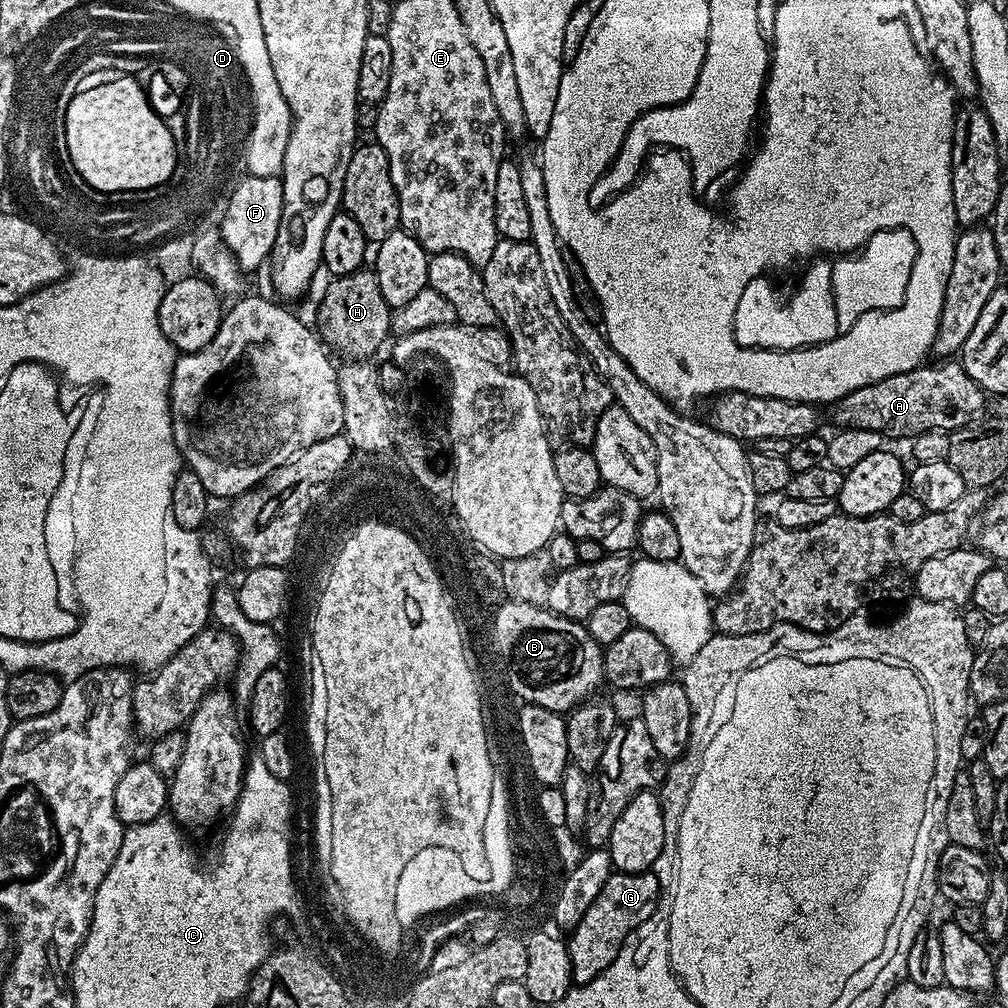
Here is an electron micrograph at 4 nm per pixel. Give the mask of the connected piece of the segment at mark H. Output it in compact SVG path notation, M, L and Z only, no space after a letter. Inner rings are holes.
M372 270L351 272L329 279L325 297L315 312L320 319L318 332L323 343L333 353L341 352L348 360L372 358L379 350L380 343L387 338L388 332L390 333L394 315L393 309L388 307L386 298L382 298L378 278Z

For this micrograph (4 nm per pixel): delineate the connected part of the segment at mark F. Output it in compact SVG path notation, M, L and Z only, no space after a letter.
M279 175L252 176L243 180L234 190L218 231L244 273L255 273L269 263L283 213L284 181Z

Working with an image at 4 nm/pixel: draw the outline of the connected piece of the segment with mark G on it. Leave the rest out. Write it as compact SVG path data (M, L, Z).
M613 871L606 886L602 886L602 891L598 893L598 898L594 898L586 914L582 914L582 922L578 922L578 926L570 930L569 936L572 937L567 937L573 985L585 984L598 978L598 974L602 974L606 966L610 966L610 962L618 958L630 930L646 922L646 918L650 918L650 914L656 912L661 895L655 871Z

